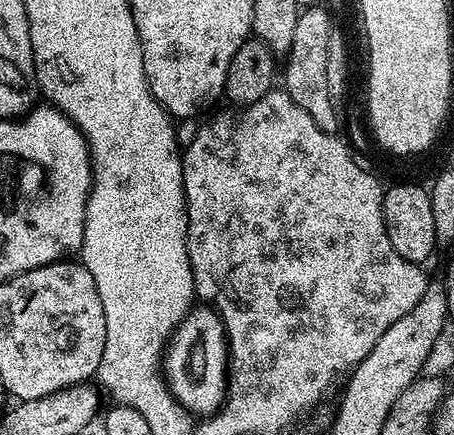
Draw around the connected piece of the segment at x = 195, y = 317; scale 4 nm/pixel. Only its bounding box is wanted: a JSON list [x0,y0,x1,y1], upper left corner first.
[161,307,229,415]

